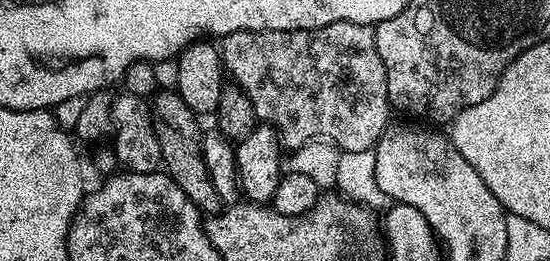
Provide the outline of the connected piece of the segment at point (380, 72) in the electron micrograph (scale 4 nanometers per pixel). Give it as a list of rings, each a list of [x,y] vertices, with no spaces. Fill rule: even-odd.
[[[337,21],[328,23],[319,29],[297,29],[296,31],[236,31],[221,38],[220,52],[222,63],[229,80],[246,93],[248,99],[255,107],[255,115],[259,122],[271,125],[276,130],[282,143],[283,150],[293,151],[310,141],[326,141],[337,146],[341,152],[364,151],[373,149],[377,145],[380,135],[391,120],[392,106],[386,100],[386,72],[384,63],[380,63],[380,51],[376,51],[376,39],[374,38],[373,25],[361,25],[360,23],[348,23]]]

